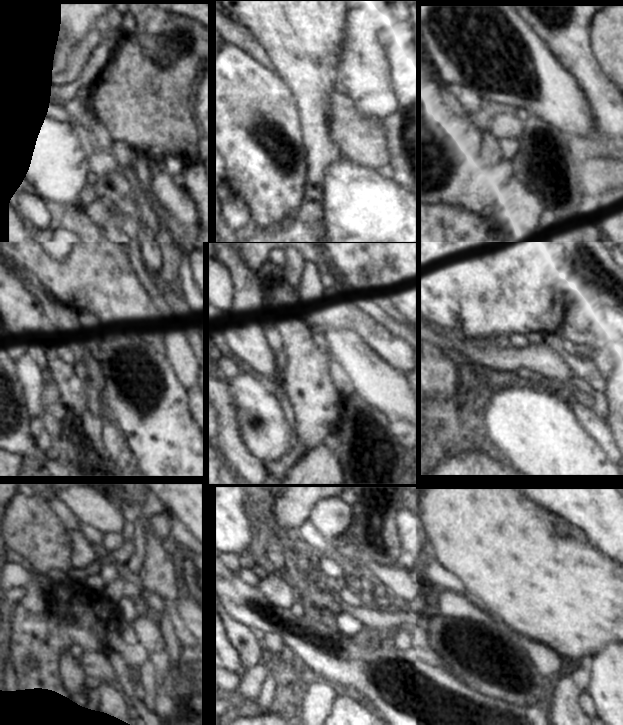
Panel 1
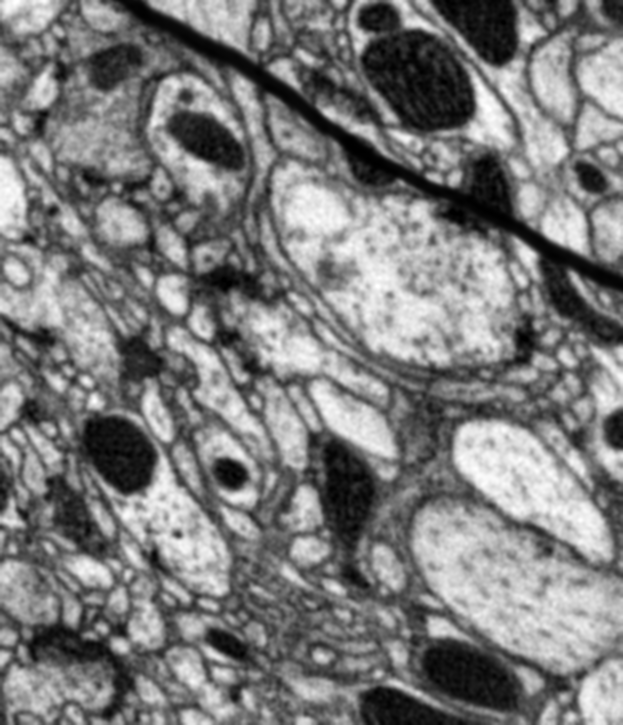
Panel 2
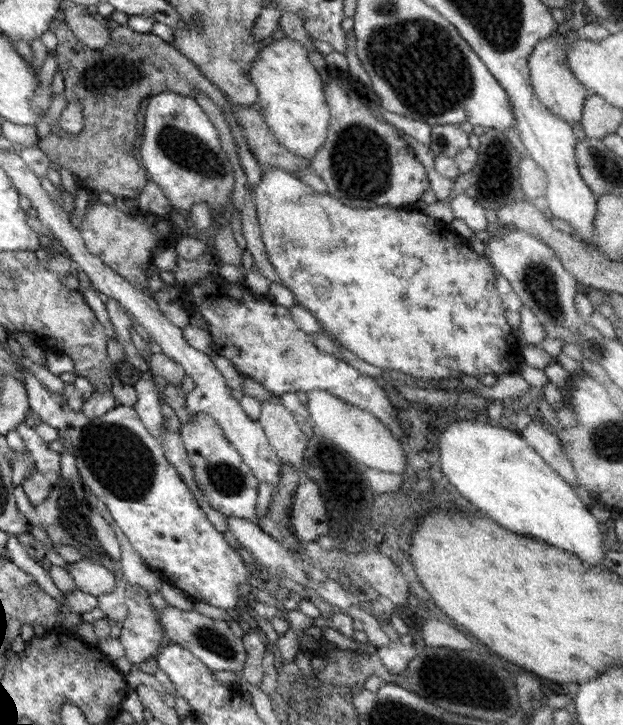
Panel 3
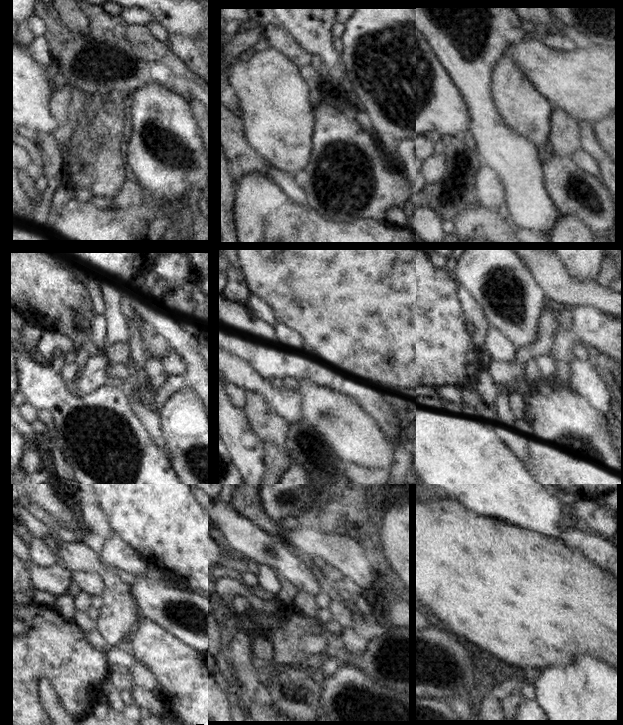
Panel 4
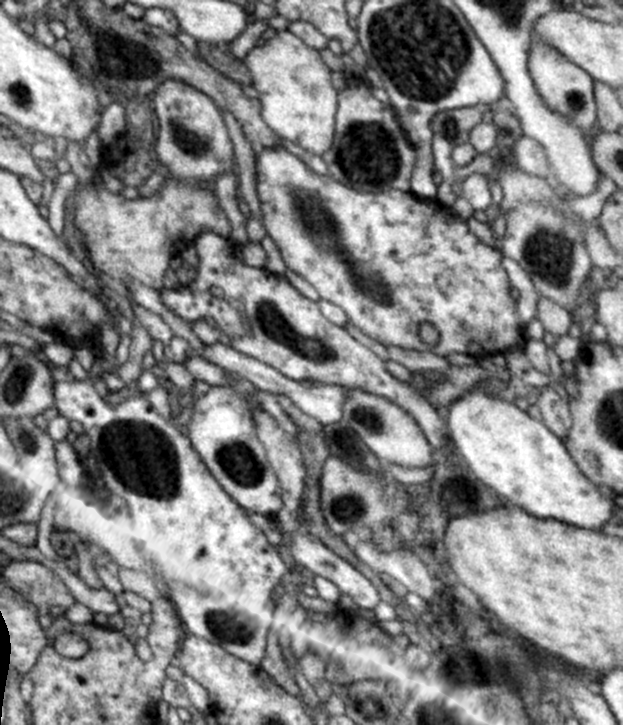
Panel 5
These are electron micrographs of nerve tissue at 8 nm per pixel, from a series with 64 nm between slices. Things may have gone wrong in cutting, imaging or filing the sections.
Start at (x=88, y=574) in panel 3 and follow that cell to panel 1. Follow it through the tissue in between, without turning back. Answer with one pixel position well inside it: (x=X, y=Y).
(x=90, y=507)

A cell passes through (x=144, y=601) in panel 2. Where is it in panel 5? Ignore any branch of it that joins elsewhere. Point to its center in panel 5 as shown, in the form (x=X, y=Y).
(x=84, y=709)

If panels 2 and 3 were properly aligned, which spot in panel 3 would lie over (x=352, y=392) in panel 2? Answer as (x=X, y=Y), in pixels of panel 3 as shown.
(x=348, y=401)

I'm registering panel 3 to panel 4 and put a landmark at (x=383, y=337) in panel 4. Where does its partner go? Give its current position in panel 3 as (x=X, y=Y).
(x=406, y=322)

